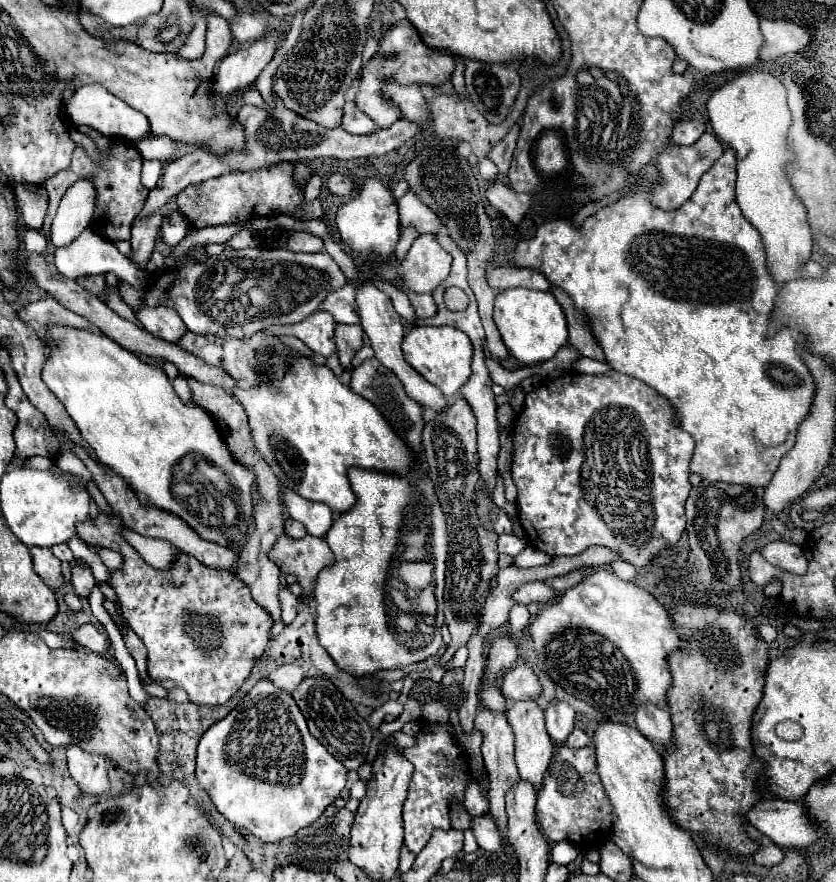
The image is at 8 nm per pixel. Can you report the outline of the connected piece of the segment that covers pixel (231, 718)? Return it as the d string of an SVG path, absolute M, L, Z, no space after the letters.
M261 678L253 690L223 718L213 724L197 746L197 782L207 790L215 808L239 828L249 830L263 842L277 842L293 836L299 828L315 822L329 804L339 798L347 782L347 768L335 760L323 744L307 730L305 716L293 696Z

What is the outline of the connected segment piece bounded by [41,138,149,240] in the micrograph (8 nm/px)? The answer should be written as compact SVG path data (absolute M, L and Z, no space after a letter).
M109 138L109 156L103 156L101 150L99 152L99 162L93 162L83 146L77 146L73 152L73 162L67 170L57 172L55 176L47 178L41 186L47 190L49 196L49 210L43 222L43 234L49 232L51 220L55 218L59 200L63 196L63 190L67 190L69 186L73 186L77 180L87 178L95 184L95 214L91 220L91 228L95 232L99 232L101 236L105 236L107 240L129 240L129 230L131 230L131 222L135 220L135 216L143 210L143 204L147 200L149 190L143 188L139 176L141 176L141 162L143 158L139 156L139 150L123 138Z

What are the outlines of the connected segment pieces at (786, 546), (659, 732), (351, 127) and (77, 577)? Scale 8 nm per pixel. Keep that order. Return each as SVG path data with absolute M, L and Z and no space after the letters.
M775 540L771 544L767 544L765 548L761 548L761 554L767 558L767 562L771 562L773 566L779 566L787 572L793 574L803 574L807 570L807 560L803 556L801 546L785 542L785 540Z
M639 704L635 710L635 722L637 730L643 732L649 740L653 740L659 746L671 744L671 718L667 708L651 706L651 704Z
M347 102L345 104L345 118L343 118L343 128L351 134L369 134L375 132L375 124L371 124L371 120L353 104Z
M75 566L75 568L73 568L71 582L73 582L75 594L81 596L81 598L89 596L89 592L93 590L93 586L97 584L97 580L95 580L95 576L93 576L93 570L91 570L89 566Z

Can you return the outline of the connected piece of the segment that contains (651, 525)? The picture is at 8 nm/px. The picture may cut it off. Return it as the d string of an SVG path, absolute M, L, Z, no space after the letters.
M615 370L603 376L571 372L547 382L545 386L535 388L533 392L527 394L525 408L521 410L519 422L513 428L513 464L511 464L511 476L517 486L517 514L519 514L521 526L527 532L529 544L547 552L551 558L577 556L589 546L609 546L621 554L621 560L627 560L633 566L647 566L659 554L659 550L673 546L685 530L685 500L691 492L689 458L691 458L693 446L695 446L693 438L681 428L677 420L677 412L671 406L671 402L659 396L647 384L641 384L641 380L631 378L627 374L621 374Z

